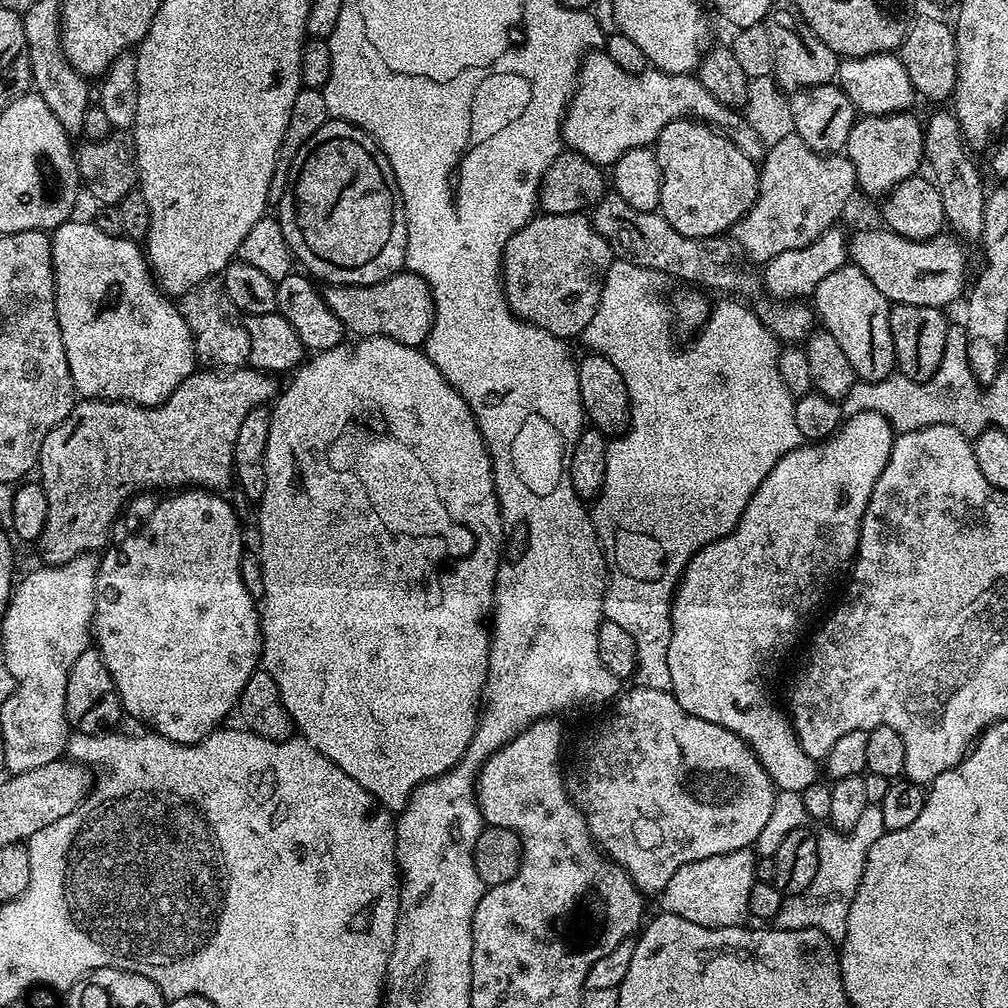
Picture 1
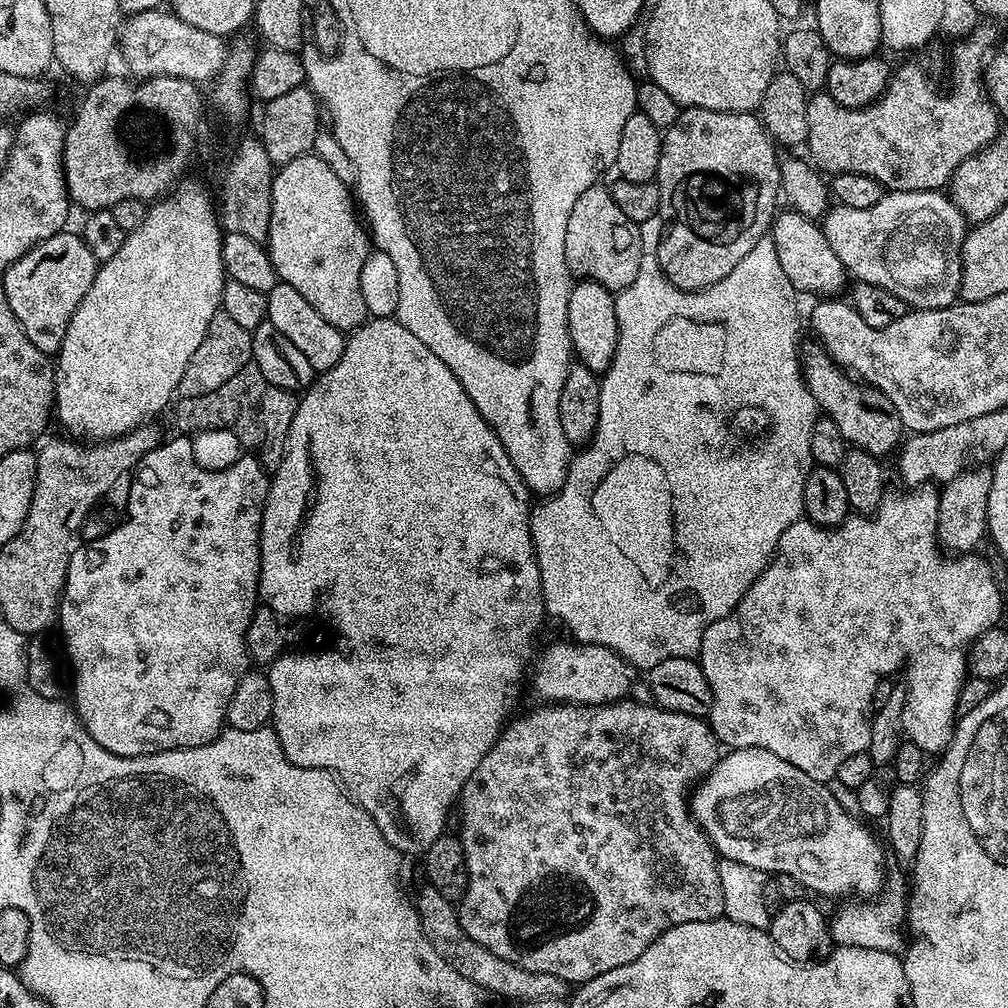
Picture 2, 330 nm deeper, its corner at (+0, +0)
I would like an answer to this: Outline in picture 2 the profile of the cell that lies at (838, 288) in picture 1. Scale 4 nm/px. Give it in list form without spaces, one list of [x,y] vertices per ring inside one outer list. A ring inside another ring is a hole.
[[[795,210],[781,211],[773,219],[770,235],[778,250],[778,260],[782,262],[782,270],[786,270],[786,278],[797,288],[808,292],[824,292],[820,294],[836,294],[844,284],[846,269],[842,258],[834,254],[830,242],[826,242],[823,227],[817,221],[806,218]]]

